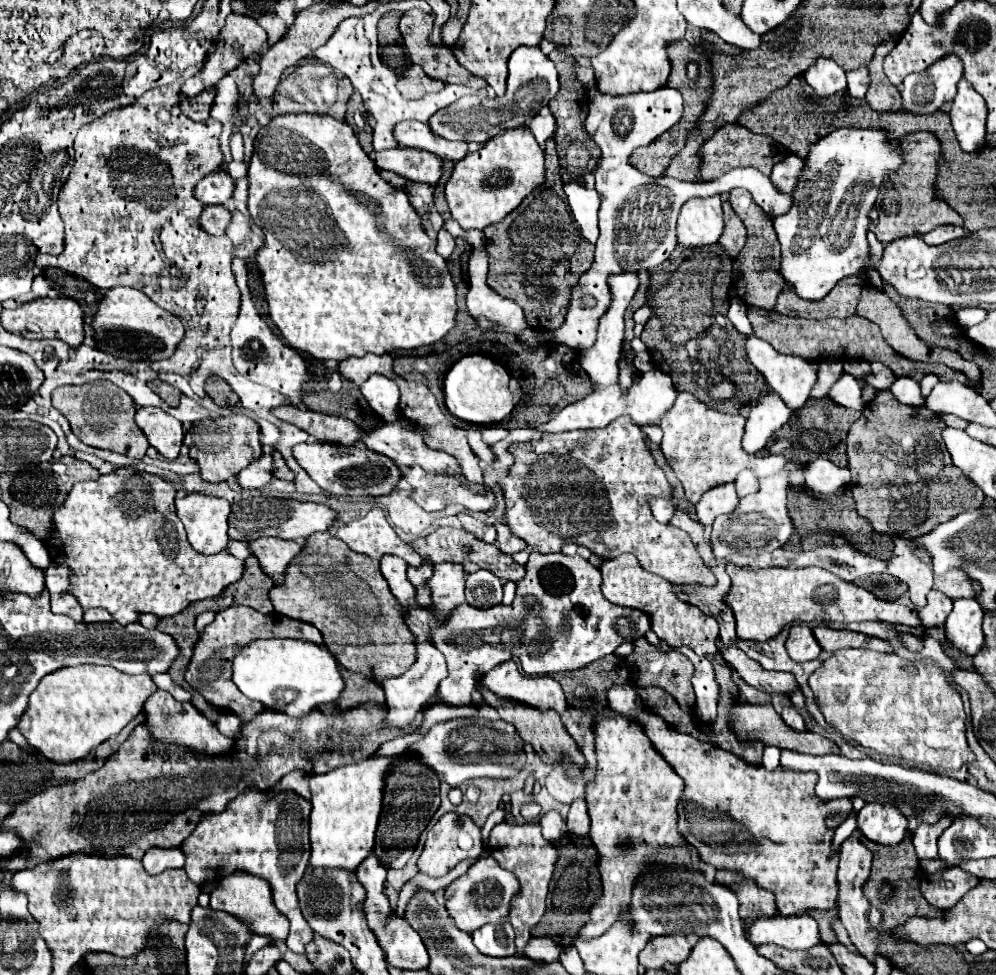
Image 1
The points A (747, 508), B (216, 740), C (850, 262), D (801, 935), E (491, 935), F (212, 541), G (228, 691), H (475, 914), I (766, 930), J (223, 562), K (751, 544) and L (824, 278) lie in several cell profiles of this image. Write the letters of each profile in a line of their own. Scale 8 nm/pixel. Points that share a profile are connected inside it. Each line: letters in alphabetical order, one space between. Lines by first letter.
A K
B
C L
D I
E
F
G
H
J

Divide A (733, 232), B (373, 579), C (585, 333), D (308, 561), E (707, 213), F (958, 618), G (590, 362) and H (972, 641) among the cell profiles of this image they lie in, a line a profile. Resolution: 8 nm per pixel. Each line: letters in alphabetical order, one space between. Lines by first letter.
A
B D
C
E
F H
G

